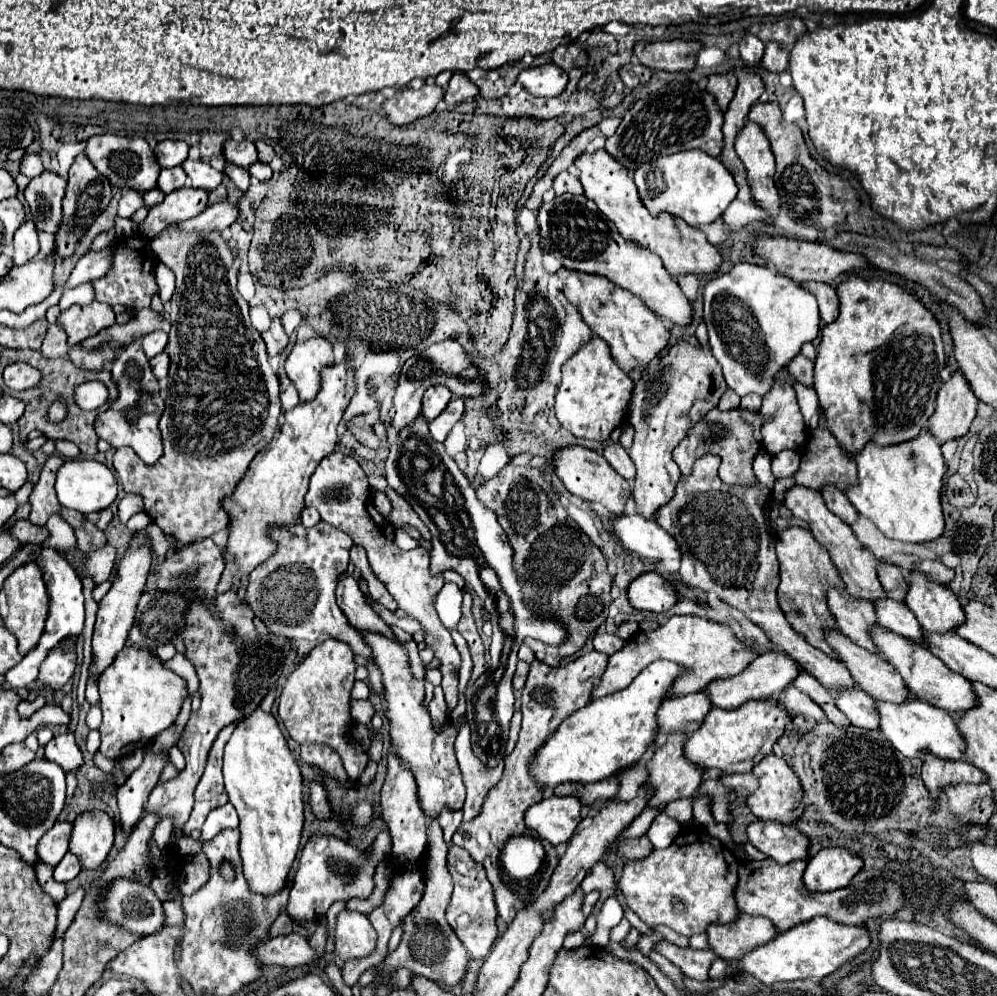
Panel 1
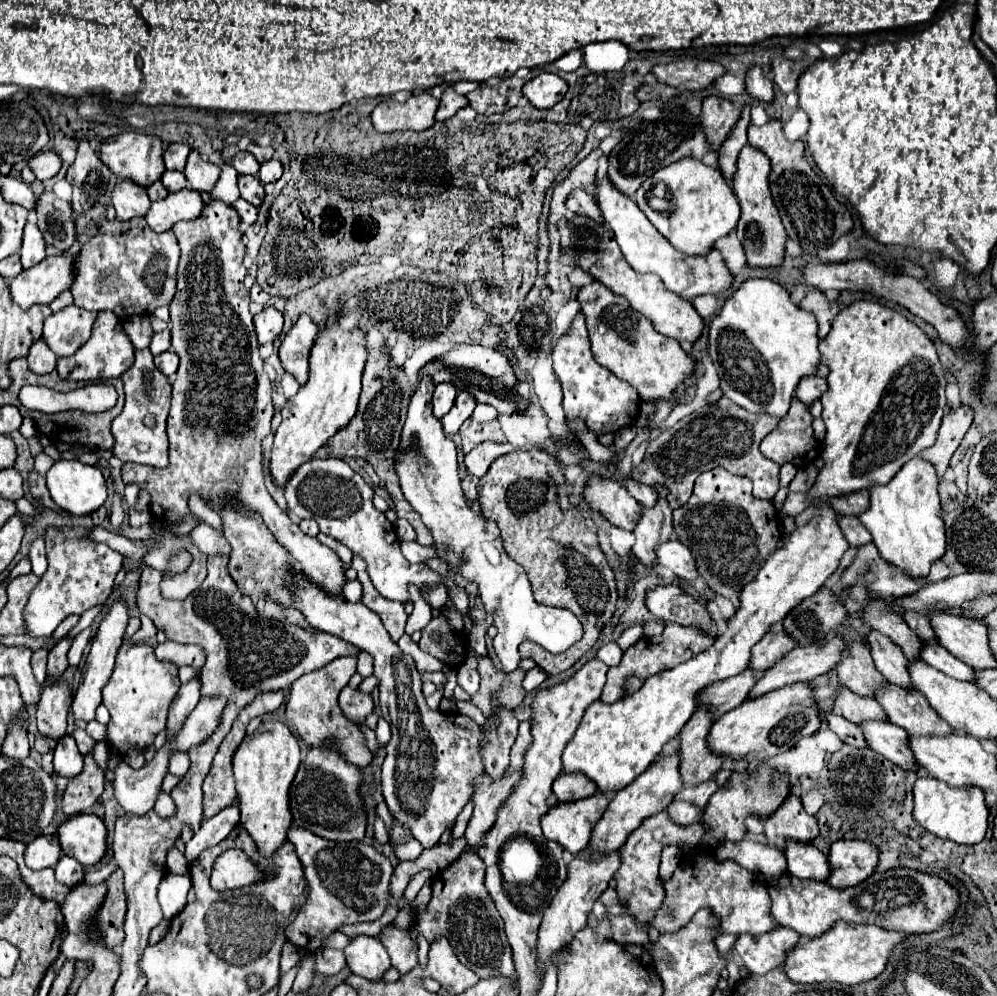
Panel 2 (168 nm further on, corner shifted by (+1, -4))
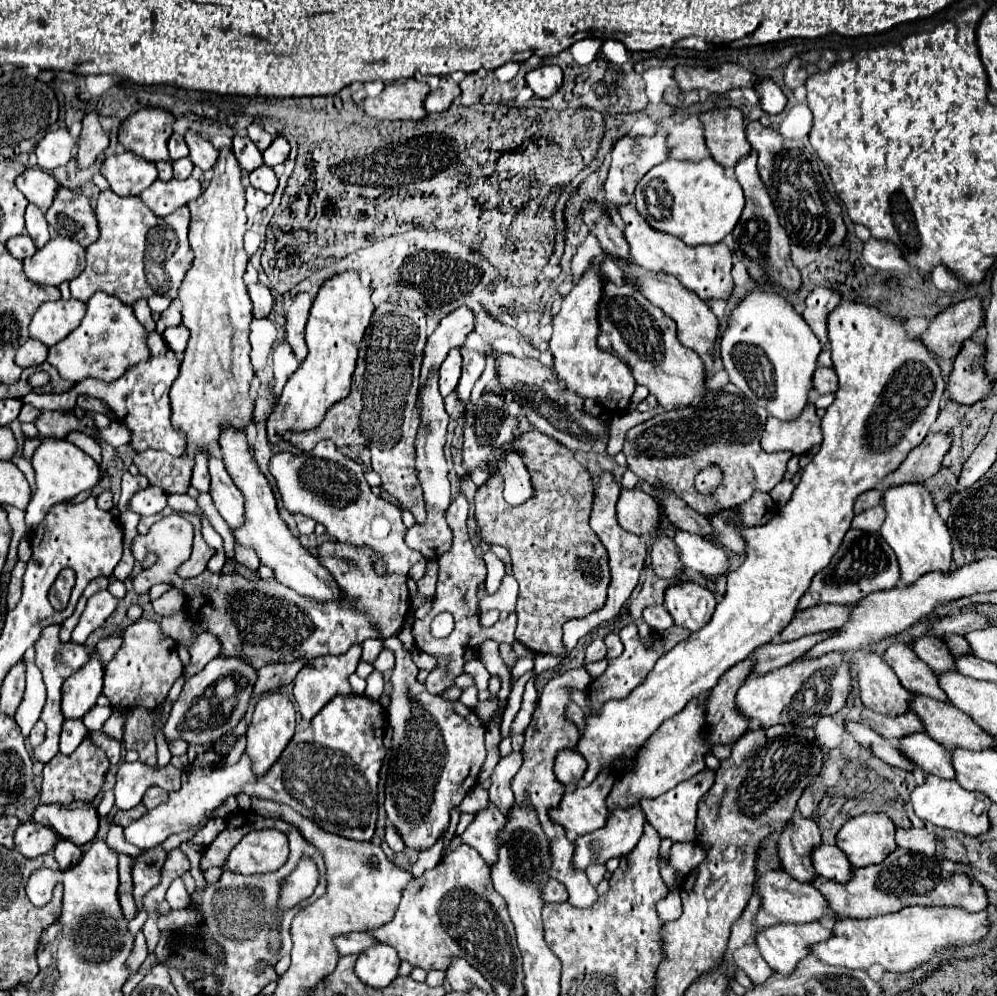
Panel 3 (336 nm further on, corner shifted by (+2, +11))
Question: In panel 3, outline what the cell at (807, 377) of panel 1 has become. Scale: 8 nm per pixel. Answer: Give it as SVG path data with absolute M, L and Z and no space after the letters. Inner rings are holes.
M819 367L815 371L815 389L813 389L813 399L817 399L823 393L835 393L839 389L839 379L833 369Z

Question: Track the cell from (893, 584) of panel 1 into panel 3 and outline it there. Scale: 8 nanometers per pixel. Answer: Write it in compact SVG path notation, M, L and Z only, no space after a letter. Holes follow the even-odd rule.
M949 637L949 641L945 641L949 645L949 651L953 655L971 655L971 649L969 649L969 643L965 641L965 637Z

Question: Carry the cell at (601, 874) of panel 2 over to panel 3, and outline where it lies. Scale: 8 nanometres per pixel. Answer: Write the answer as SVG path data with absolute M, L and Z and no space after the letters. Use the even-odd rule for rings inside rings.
M631 805L631 807L615 807L609 815L609 821L603 829L597 829L593 833L581 835L575 841L575 855L573 855L573 865L577 865L577 869L595 865L595 863L605 863L611 857L621 857L621 855L629 855L639 837L643 835L643 825L645 825L645 813L641 809L641 805Z

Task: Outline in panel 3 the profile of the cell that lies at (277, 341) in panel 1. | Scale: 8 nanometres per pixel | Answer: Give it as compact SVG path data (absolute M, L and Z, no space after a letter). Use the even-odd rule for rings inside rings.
M251 283L247 287L247 291L249 291L251 303L253 303L253 317L255 319L267 317L271 313L271 309L273 309L273 295L271 295L271 291L263 283Z

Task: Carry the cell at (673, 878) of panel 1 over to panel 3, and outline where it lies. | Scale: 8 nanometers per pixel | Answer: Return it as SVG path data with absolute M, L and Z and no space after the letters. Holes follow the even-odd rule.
M783 869L767 871L765 875L759 873L757 891L761 895L763 911L769 913L771 917L775 917L779 923L813 923L813 921L821 921L821 919L833 919L833 921L839 919L839 915L835 915L829 909L825 897L813 885L793 881Z

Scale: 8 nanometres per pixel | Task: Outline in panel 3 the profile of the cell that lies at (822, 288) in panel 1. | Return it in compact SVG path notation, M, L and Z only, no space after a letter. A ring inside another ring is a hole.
M817 287L805 301L807 309L803 313L803 319L807 321L807 325L813 329L813 333L819 337L821 345L827 343L827 315L839 305L841 297L839 293L825 289L825 287Z

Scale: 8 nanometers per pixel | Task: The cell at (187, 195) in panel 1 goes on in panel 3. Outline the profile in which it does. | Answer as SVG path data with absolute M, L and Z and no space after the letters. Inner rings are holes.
M193 177L189 179L171 179L171 181L161 181L157 179L151 187L139 193L141 201L159 217L167 217L175 209L187 205L189 201L197 199L201 195L201 183Z

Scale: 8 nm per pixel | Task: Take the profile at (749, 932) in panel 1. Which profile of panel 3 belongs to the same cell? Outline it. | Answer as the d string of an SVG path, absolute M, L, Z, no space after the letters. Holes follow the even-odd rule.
M779 923L757 935L757 947L777 973L789 975L797 963L809 955L811 945L829 937L833 937L833 929L827 929L821 923Z

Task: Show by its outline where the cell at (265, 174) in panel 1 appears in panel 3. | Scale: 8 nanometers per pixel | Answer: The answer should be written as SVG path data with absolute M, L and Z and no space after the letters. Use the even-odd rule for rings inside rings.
M277 137L277 139L273 139L273 143L263 151L265 165L275 167L275 165L287 161L287 157L289 157L289 149L291 149L291 147L289 147L289 141L287 141L285 137Z

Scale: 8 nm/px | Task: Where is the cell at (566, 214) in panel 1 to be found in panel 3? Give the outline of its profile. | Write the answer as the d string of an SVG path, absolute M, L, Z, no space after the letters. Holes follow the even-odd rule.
M629 261L629 265L625 265L623 273L637 273L637 281L641 281L641 293L653 305L661 307L669 317L673 317L673 321L677 323L677 339L681 341L681 345L693 349L701 357L713 355L715 339L719 335L719 319L713 315L713 311L709 309L709 305L705 301L701 301L695 293L685 289L675 277L661 275L661 273L649 273L649 271L641 269L639 265L635 265L633 261Z

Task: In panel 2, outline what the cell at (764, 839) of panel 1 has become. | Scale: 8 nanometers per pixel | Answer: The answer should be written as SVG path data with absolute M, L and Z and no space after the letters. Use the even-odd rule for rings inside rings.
M788 838L784 858L788 864L788 872L792 876L812 878L818 882L826 880L826 872L828 872L826 856L814 844L804 844Z

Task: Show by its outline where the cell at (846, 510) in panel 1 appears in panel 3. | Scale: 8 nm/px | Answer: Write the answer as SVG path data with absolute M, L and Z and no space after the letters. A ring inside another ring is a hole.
M879 503L877 507L865 511L865 513L859 513L853 517L853 527L857 529L865 529L865 531L879 531L881 525L885 521L885 509L883 505Z

